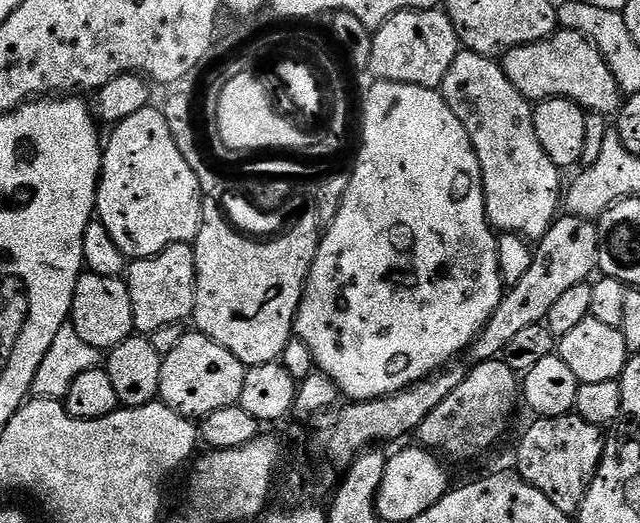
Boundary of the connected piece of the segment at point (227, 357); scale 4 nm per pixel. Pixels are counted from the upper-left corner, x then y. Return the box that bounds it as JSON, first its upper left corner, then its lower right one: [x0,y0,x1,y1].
[158,331,247,419]

